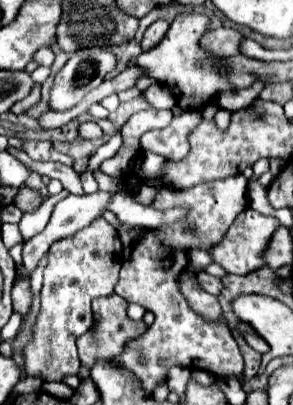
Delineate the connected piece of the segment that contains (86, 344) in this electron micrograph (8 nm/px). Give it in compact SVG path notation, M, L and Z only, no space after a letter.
M113 294L113 296L101 296L101 298L95 298L95 304L93 304L93 314L95 314L95 322L93 322L93 328L79 336L77 340L77 348L79 348L79 358L81 358L81 366L85 368L93 368L95 366L95 360L105 360L105 358L113 358L115 354L121 352L123 344L127 338L135 338L139 334L143 334L147 330L147 324L141 320L141 322L135 322L127 316L127 302Z

